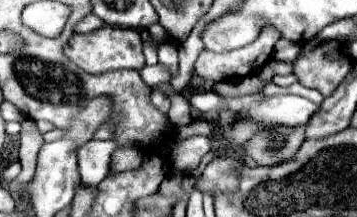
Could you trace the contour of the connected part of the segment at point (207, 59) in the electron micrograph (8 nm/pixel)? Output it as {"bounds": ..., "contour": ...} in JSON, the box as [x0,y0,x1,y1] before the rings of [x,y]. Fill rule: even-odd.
{"bounds":[195,28,281,82],"contour":[[[265,28],[259,38],[241,48],[227,54],[211,54],[203,52],[195,62],[195,74],[201,78],[209,78],[213,82],[243,78],[247,74],[255,74],[273,54],[273,46],[281,36],[273,28]]]}

